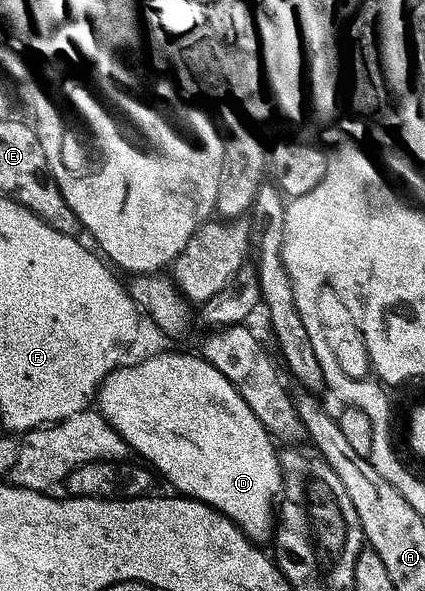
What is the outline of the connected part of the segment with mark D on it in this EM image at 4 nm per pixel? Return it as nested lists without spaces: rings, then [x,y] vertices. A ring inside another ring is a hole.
[[[162,352],[159,356],[148,357],[135,368],[123,366],[111,374],[102,383],[97,403],[106,421],[126,439],[137,455],[139,452],[143,456],[141,459],[161,479],[163,476],[175,488],[175,493],[216,509],[259,546],[275,535],[276,501],[282,494],[280,448],[274,445],[277,443],[269,428],[264,427],[252,412],[252,406],[240,398],[236,386],[232,386],[216,366],[198,354]]]

